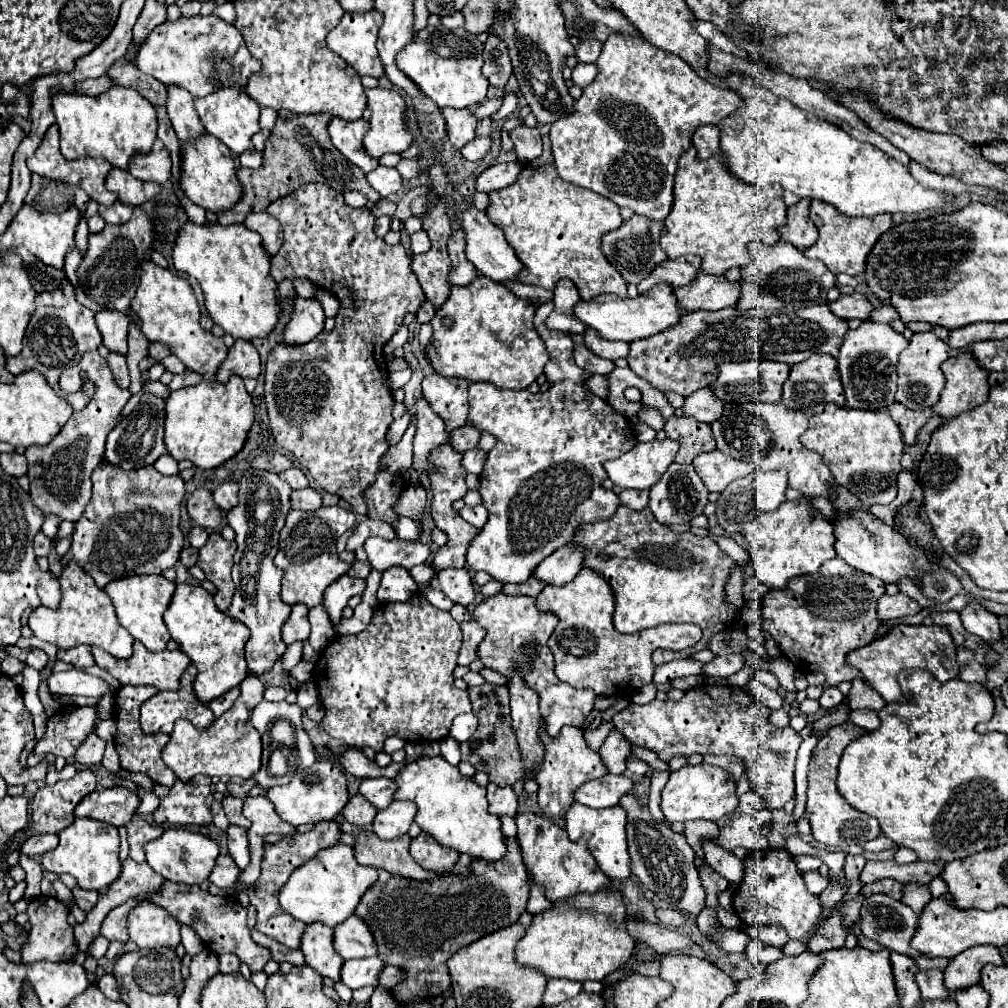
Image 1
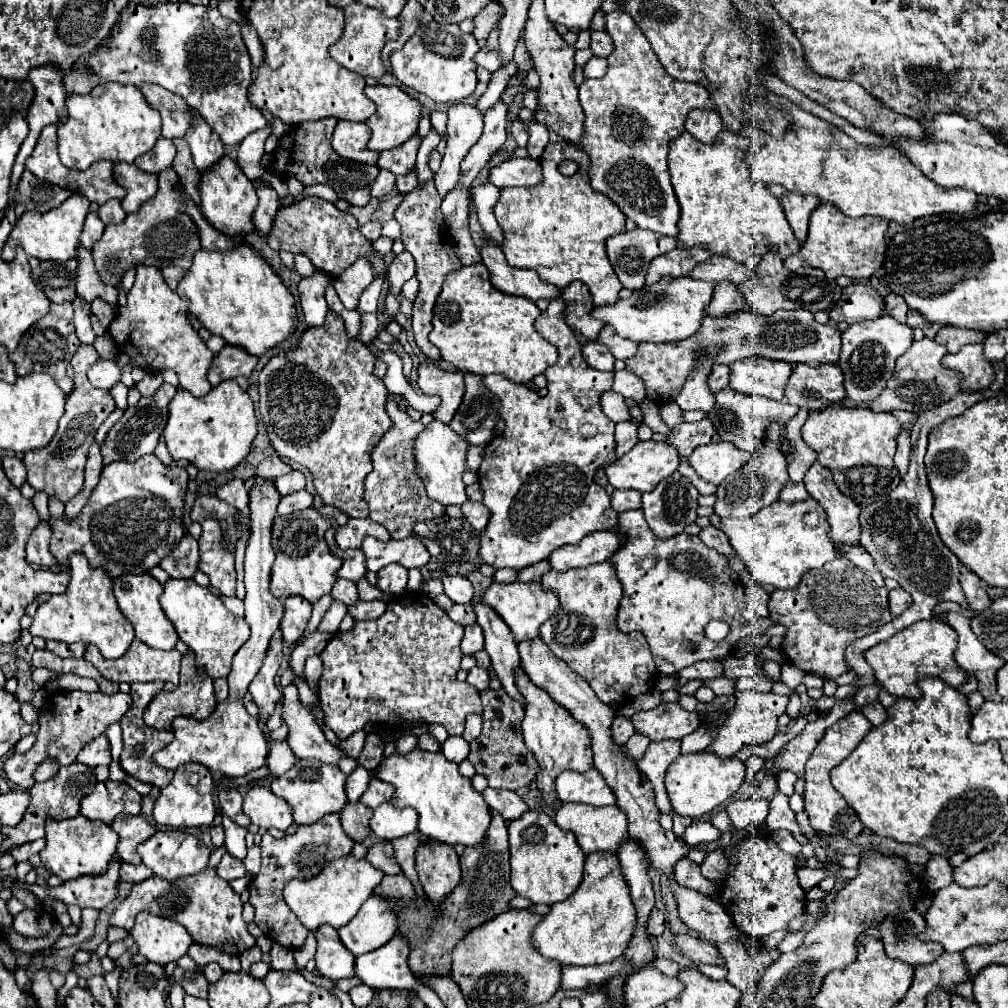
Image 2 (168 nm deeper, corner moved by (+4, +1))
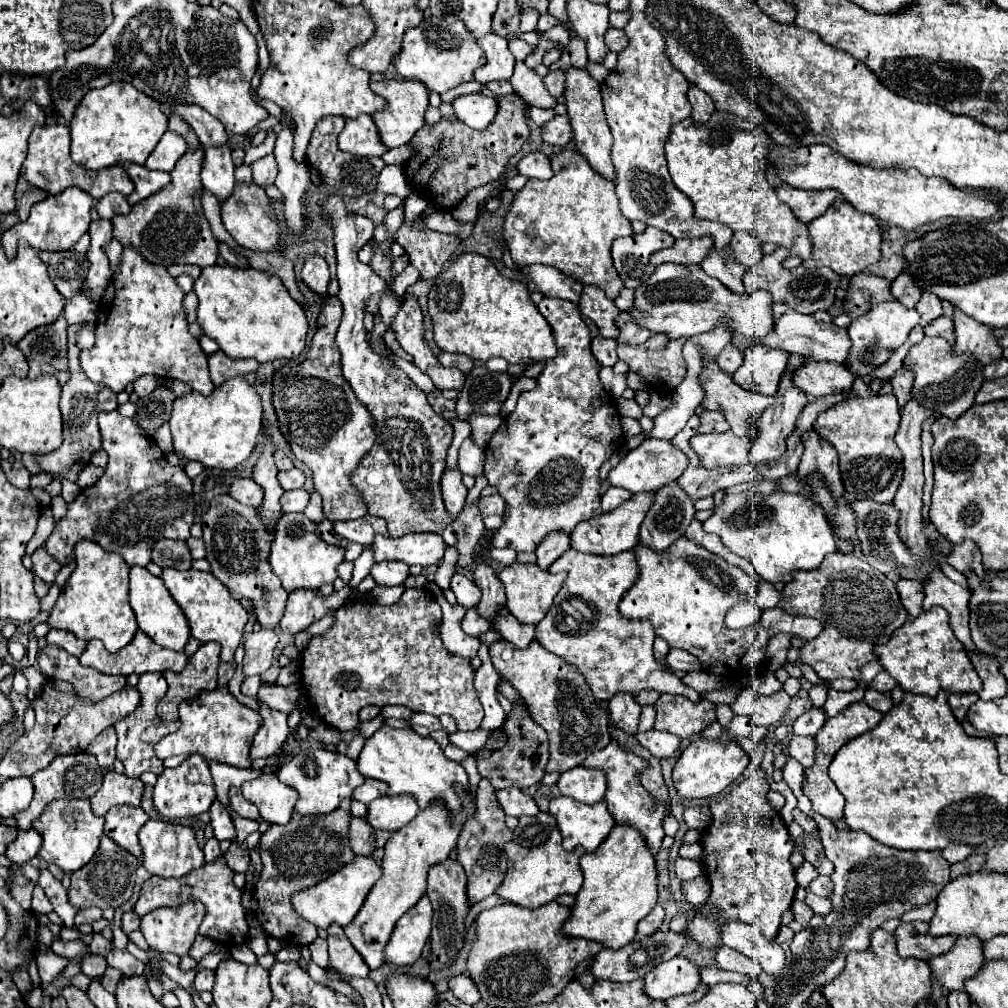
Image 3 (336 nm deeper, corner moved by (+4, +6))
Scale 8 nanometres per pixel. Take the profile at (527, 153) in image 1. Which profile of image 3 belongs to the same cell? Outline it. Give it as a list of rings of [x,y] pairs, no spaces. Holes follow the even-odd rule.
[[[556,116],[546,126],[542,126],[542,138],[552,146],[566,146],[572,140],[572,126],[568,116]]]

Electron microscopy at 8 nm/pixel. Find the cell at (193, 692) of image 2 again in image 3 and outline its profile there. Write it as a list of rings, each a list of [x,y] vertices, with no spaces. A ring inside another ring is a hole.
[[[208,642],[202,644],[188,660],[182,672],[164,672],[168,682],[168,692],[158,704],[160,718],[172,722],[178,720],[178,704],[196,698],[202,690],[216,688],[216,666],[220,664],[220,644]]]

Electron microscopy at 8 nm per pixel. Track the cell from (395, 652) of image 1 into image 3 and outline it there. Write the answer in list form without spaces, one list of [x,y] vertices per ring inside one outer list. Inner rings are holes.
[[[406,588],[402,598],[392,606],[380,606],[360,598],[344,602],[334,614],[336,622],[320,636],[314,636],[300,656],[300,686],[310,698],[316,716],[340,732],[348,732],[358,726],[360,708],[368,704],[380,708],[398,704],[412,712],[428,712],[432,716],[448,714],[458,722],[458,730],[478,730],[484,718],[484,708],[474,690],[474,668],[468,658],[450,654],[440,636],[434,634],[432,624],[438,616],[442,616],[442,610],[434,594],[426,588]]]

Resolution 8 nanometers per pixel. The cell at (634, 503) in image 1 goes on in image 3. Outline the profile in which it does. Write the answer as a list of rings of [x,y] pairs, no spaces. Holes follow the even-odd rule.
[[[608,488],[608,492],[602,496],[602,510],[604,512],[612,512],[614,508],[618,508],[620,504],[624,504],[632,494],[624,488]]]

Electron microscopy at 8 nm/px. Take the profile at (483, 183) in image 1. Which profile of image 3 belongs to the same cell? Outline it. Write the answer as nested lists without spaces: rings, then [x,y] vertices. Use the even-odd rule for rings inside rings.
[[[532,152],[526,154],[520,162],[518,162],[518,174],[530,176],[530,178],[538,178],[538,180],[548,180],[552,178],[552,168],[550,168],[550,158],[544,152]]]

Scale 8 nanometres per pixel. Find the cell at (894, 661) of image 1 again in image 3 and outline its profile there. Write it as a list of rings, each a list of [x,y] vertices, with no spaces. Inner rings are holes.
[[[940,608],[926,610],[918,618],[908,620],[896,634],[892,634],[888,644],[876,646],[876,654],[884,670],[890,672],[904,692],[936,696],[938,690],[946,690],[948,694],[968,694],[980,692],[982,688],[982,680],[978,678],[972,660],[948,626],[948,612]]]

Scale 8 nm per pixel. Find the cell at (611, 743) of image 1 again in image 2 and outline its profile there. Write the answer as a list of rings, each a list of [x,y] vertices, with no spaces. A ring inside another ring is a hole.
[[[616,717],[612,727],[610,727],[610,731],[612,731],[612,741],[616,745],[618,743],[624,745],[630,739],[630,735],[634,735],[634,727],[632,727],[630,719],[626,719],[626,717]]]

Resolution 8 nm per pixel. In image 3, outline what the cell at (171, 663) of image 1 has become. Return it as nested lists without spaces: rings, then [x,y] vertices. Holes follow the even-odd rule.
[[[142,630],[136,632],[136,636],[132,638],[132,642],[128,646],[124,646],[118,652],[108,652],[104,650],[100,640],[90,640],[84,654],[80,656],[80,664],[82,666],[90,666],[102,674],[122,674],[122,676],[130,676],[130,674],[144,674],[144,672],[164,672],[164,670],[172,670],[172,672],[180,672],[184,670],[188,662],[188,656],[184,652],[174,652],[168,648],[158,646],[148,634],[144,634]]]

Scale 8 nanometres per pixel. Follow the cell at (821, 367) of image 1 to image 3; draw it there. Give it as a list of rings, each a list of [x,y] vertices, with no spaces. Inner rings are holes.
[[[806,362],[804,368],[800,368],[794,376],[794,382],[798,388],[802,388],[808,396],[820,398],[828,394],[838,394],[842,390],[852,388],[854,374],[840,366],[838,362]]]

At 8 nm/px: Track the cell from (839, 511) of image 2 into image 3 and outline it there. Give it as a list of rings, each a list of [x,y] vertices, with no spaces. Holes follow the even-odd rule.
[[[816,430],[804,432],[800,436],[800,440],[804,444],[804,454],[802,454],[798,472],[802,476],[806,476],[814,470],[820,470],[824,476],[824,482],[828,484],[832,494],[842,496],[844,488],[842,488],[842,480],[840,480],[840,472],[838,472],[838,454],[836,454],[834,446],[830,446],[830,442],[822,440]]]

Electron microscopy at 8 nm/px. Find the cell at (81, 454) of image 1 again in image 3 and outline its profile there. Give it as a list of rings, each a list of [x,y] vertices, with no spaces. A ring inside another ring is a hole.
[[[74,324],[68,330],[68,340],[72,342],[68,346],[70,380],[68,380],[68,384],[62,386],[62,400],[60,400],[60,410],[62,410],[62,418],[64,418],[64,442],[56,452],[36,456],[36,460],[38,460],[38,464],[44,472],[56,472],[64,480],[72,480],[72,482],[76,480],[78,472],[86,466],[86,462],[92,458],[92,454],[96,450],[100,450],[100,446],[102,446],[102,436],[100,436],[100,430],[98,430],[98,414],[104,412],[104,410],[116,408],[116,392],[112,392],[104,384],[96,384],[96,382],[88,380],[84,370],[80,368],[80,360],[78,360],[80,350],[74,344],[74,334],[80,328],[82,328],[82,324]]]

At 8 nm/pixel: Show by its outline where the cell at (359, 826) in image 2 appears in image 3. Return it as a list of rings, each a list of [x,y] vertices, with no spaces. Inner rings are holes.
[[[352,818],[350,822],[350,846],[356,856],[370,856],[376,848],[374,828],[364,818]]]

